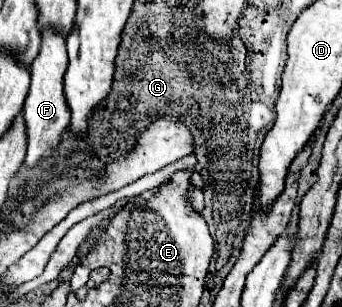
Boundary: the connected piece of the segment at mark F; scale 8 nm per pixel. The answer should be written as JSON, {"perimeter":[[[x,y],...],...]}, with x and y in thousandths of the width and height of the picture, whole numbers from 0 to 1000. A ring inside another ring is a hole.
{"perimeter":[[[137,88],[126,101],[114,179],[102,186],[102,205],[91,205],[91,290],[67,342],[67,368],[79,394],[79,511],[73,511],[79,544],[102,544],[120,518],[143,511],[161,492],[178,433],[202,407],[208,362],[196,349],[196,322],[184,296],[190,225],[196,225],[190,127],[167,88]]]}

